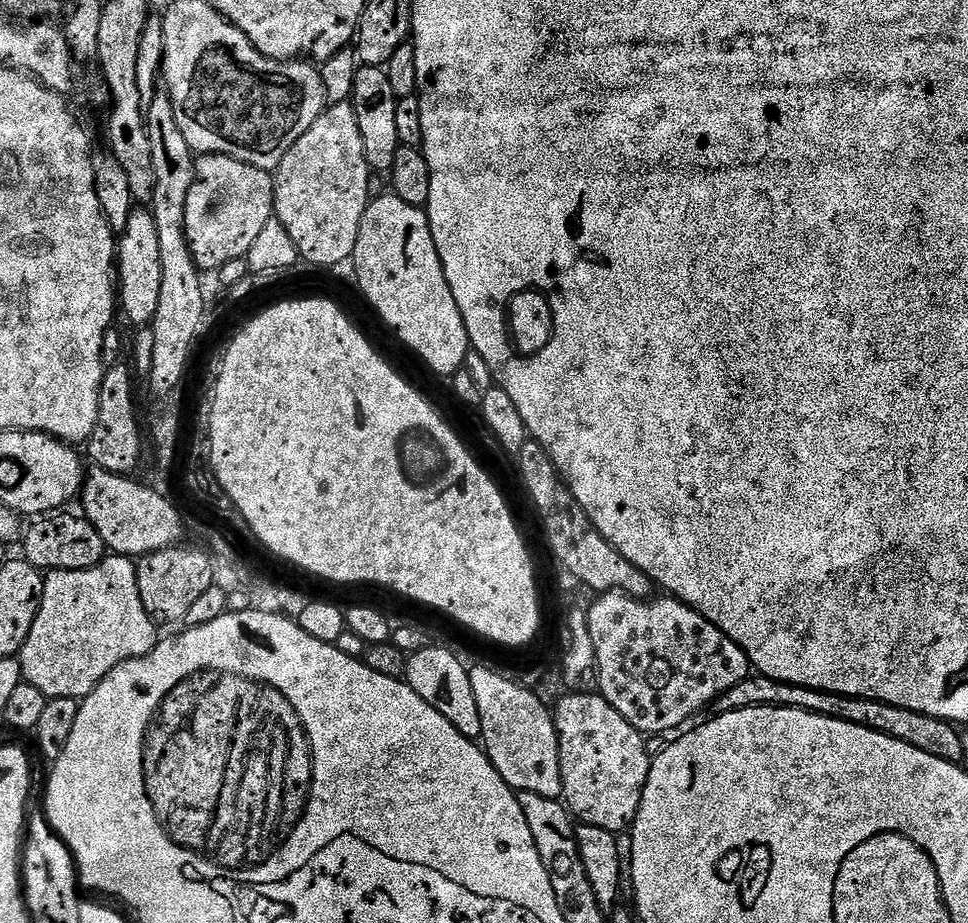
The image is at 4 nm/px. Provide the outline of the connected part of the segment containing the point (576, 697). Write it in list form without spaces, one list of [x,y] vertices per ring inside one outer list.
[[[576,690],[573,696],[564,696],[554,704],[556,733],[560,743],[560,773],[562,774],[563,803],[569,813],[580,824],[589,824],[607,832],[627,833],[636,822],[636,815],[642,802],[644,787],[648,781],[648,772],[652,769],[652,760],[645,737],[610,702],[599,694]]]

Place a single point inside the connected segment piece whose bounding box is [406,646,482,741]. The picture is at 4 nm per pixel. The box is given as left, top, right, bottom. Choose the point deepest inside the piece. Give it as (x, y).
(435, 674)

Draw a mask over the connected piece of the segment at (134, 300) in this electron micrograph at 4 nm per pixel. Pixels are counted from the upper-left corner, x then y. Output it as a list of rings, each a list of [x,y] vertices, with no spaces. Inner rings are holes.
[[[137,207],[130,214],[130,222],[126,222],[126,230],[118,236],[118,300],[122,312],[136,326],[144,326],[155,319],[158,301],[162,294],[162,258],[158,250],[158,226],[154,226],[154,218],[147,207]]]

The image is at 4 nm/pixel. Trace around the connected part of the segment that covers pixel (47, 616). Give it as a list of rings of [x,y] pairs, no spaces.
[[[112,554],[98,566],[87,568],[86,570],[49,571],[44,576],[44,593],[42,594],[42,602],[38,610],[38,618],[34,618],[34,626],[30,626],[30,634],[18,653],[23,679],[27,683],[38,686],[38,690],[42,690],[42,694],[49,698],[74,698],[75,700],[83,701],[84,697],[89,696],[119,664],[150,654],[158,643],[156,628],[158,629],[157,621],[152,619],[151,614],[146,610],[146,606],[142,606],[142,594],[138,590],[138,578],[136,577],[136,564],[129,557]]]

